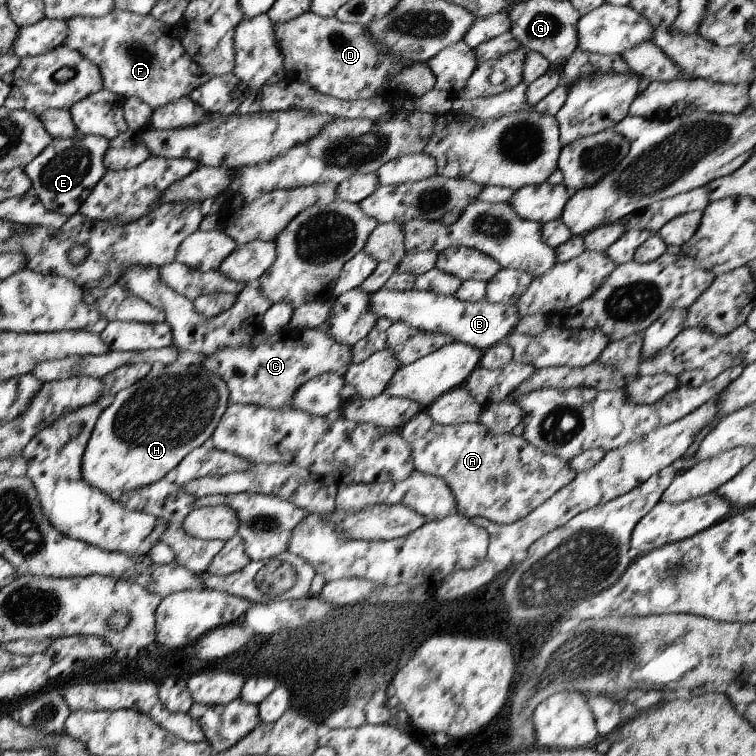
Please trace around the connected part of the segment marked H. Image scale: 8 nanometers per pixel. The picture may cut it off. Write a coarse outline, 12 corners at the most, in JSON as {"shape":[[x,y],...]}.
{"shape":[[153,363],[99,413],[83,480],[117,501],[170,476],[228,403],[203,366]]}

